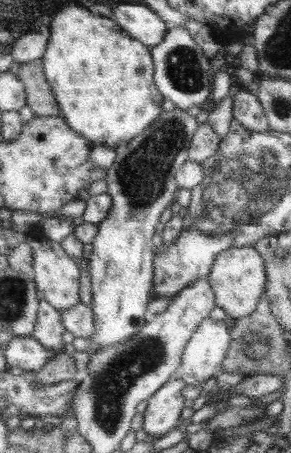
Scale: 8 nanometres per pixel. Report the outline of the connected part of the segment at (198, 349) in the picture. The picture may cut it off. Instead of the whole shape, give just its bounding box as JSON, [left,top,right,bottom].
[177,316,232,387]

